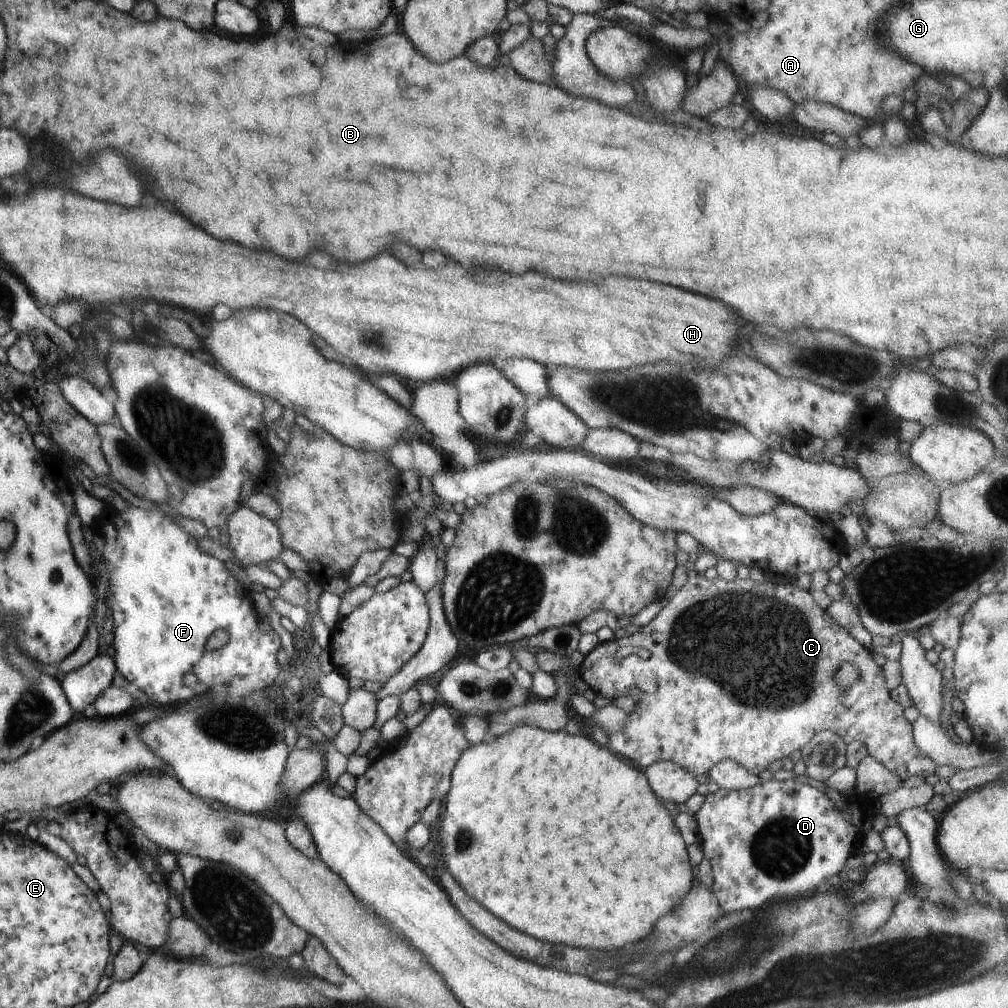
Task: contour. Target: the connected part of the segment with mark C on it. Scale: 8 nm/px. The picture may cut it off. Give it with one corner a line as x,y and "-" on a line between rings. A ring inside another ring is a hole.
688,571
687,575
688,581
686,584
674,594
674,597
668,604
664,605
663,609
648,624
643,626
640,632
614,638
608,642
599,642
590,653
585,655
582,664
578,668
581,679
597,695
610,698
613,701
618,696
624,695
636,696
638,699
637,710
628,714
629,722
626,728
620,733
609,735
607,748
620,757
624,756
629,762
636,764
642,770
658,761
672,761
678,763
684,770
687,770
696,778
707,775
721,760
728,759
737,762
748,772
758,775
763,770
766,770
774,760
784,761
795,750
801,750
816,733
830,731
842,737
846,744
850,744
854,740
860,740
866,746
868,755
880,762
880,764
883,764
890,772
899,776
902,781
913,776
921,776
925,779
927,776
934,774
935,764
925,754
922,754
920,749
914,744
913,724
904,717
902,706
890,696
885,685
885,676
881,667
874,661
870,649
860,644
858,640
853,639
852,635
838,625
827,611
821,610
808,590
800,589
792,584
776,584
770,580
766,583
754,582
751,579
736,579
734,582
724,582
720,578
711,581
706,579
704,574
695,571
-
620,646
646,648
650,652
650,657
648,660
643,660
637,656
630,656
630,658
626,659
626,664
629,664
628,670
610,670
609,666
612,666
612,661
616,660
616,650
-
846,661
858,667
859,677
853,688
850,687
845,691
834,682
833,672
835,668
838,668
-
636,676
652,677
658,685
658,690
654,694
640,692
638,686
636,686

